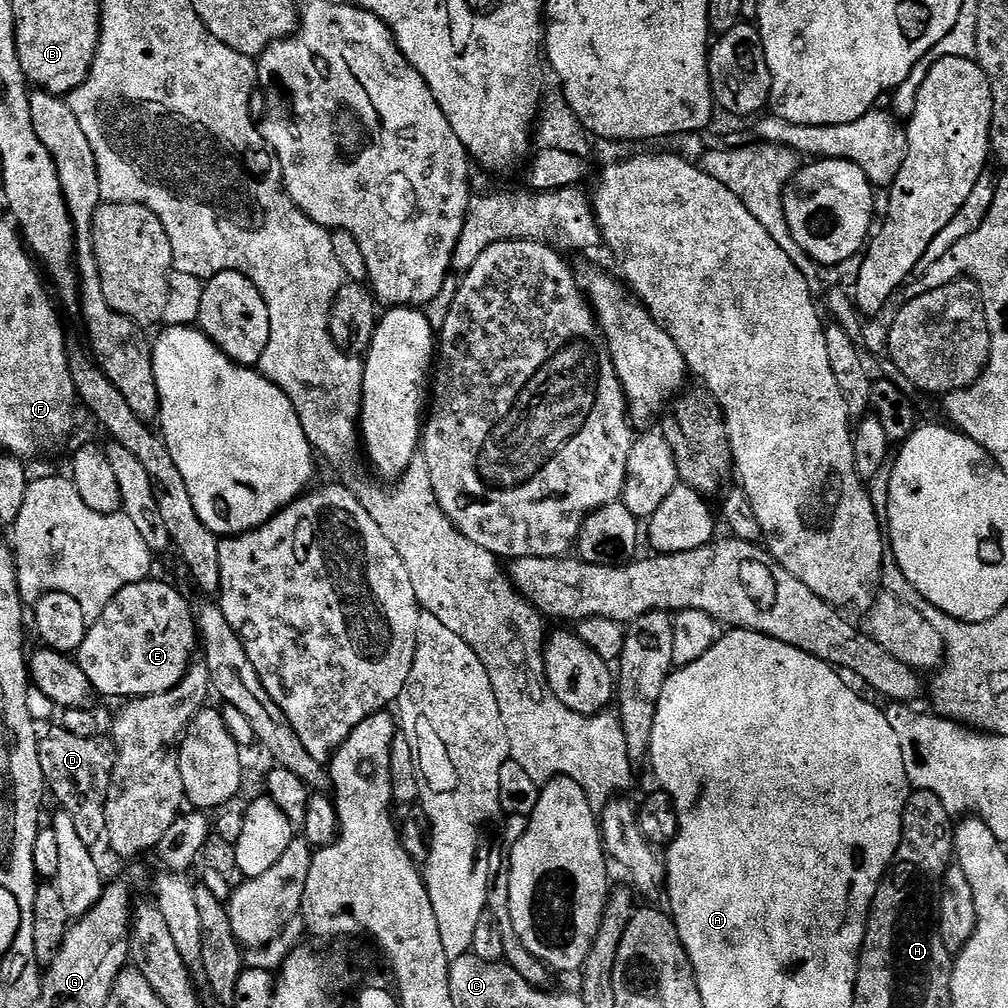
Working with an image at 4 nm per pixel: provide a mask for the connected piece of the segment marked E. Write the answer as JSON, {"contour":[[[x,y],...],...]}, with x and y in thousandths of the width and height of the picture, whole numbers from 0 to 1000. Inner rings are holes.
{"contour":[[[148,573],[122,583],[101,605],[101,609],[87,620],[87,628],[73,654],[84,666],[94,686],[103,690],[152,690],[161,688],[186,669],[196,647],[196,628],[192,616],[192,605],[171,579],[162,579],[156,573]]]}

